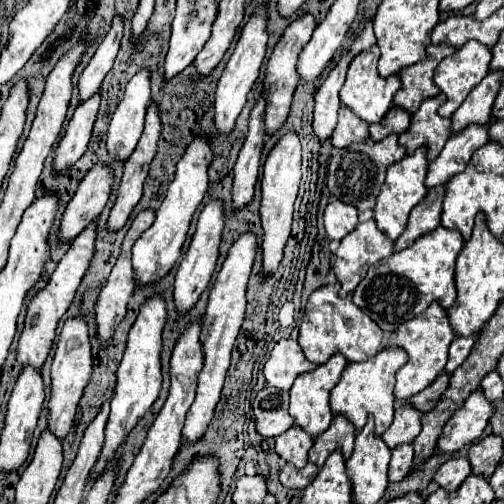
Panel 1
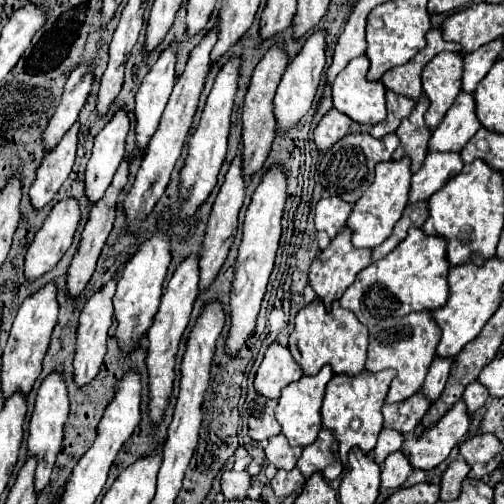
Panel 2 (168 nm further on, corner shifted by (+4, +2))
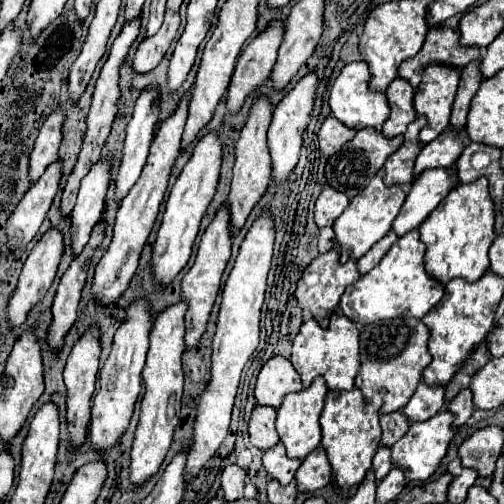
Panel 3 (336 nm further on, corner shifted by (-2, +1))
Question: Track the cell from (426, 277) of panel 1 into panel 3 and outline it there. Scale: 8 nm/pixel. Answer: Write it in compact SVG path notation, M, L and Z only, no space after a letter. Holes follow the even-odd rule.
M418 231L402 235L388 255L366 275L350 285L342 299L340 311L358 325L370 325L382 319L394 317L418 317L422 319L444 297L444 285L436 281L424 267L424 243L418 239Z

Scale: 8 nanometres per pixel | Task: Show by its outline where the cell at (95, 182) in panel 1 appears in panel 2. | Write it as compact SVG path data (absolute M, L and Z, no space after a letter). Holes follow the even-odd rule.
M64 198L52 208L26 252L24 276L28 282L34 282L58 264L72 244L78 222L80 208L74 198Z

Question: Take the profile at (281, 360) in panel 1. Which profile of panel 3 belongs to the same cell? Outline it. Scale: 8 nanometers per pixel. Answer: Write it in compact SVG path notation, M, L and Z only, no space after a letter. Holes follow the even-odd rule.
M278 355L268 359L260 369L254 387L254 397L260 405L270 405L278 409L286 393L300 389L302 389L300 375L294 371L292 363L286 357Z

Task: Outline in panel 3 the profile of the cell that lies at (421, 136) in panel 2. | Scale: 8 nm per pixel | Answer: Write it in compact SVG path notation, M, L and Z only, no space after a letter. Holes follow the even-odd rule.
M416 117L416 121L412 121L408 125L408 131L404 133L402 147L396 153L392 153L384 165L384 169L386 169L384 183L386 185L410 185L412 183L414 163L422 149L418 133L424 125L426 125L426 117Z

